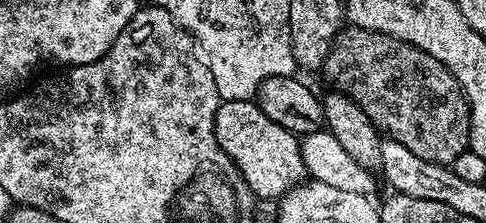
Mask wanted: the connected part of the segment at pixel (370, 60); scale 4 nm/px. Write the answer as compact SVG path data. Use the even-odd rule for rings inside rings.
M347 25L334 37L334 46L328 52L324 74L335 82L337 89L349 94L372 120L374 127L389 141L404 144L420 160L435 162L438 166L450 166L470 144L470 104L454 73L436 56L416 48L399 38Z

